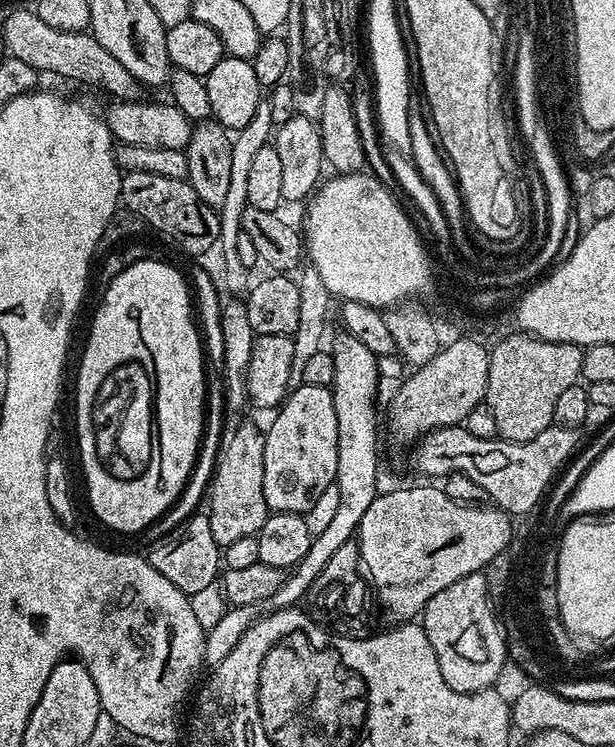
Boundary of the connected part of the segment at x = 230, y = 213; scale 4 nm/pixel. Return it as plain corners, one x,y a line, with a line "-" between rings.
265,103
263,108
256,111
254,117
246,127
239,129
233,137
231,150
231,176
230,191
226,194
226,200
223,206
218,210
220,217
219,238
216,240
216,248
222,258
223,274
222,280
225,288
231,295
243,295
250,286
249,269
241,262
241,256
238,254
238,234
241,232
241,219
243,212
248,205
246,198
247,175
250,174
251,161
258,154
258,150
266,143
269,143
274,130
273,125
273,107

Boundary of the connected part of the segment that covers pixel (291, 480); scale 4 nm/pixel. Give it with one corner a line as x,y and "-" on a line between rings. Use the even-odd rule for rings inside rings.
302,383
293,387
285,396
283,404
275,409
272,425
267,425
264,434
264,469
262,470
262,494
266,498
269,509
272,512
298,512
306,514
310,506
314,506
314,501
326,491
326,486
335,484
336,471
338,470
338,414
334,414
334,398
332,397
331,387
323,388
322,386
310,386

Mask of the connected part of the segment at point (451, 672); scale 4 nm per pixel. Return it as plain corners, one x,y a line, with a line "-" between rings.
484,572
466,574
466,578
458,578
454,586
438,590
422,609
422,627
426,630
426,638
430,638
430,646
434,646
438,670
442,670
442,678
446,678
450,690
481,692
493,687
503,674
509,650
501,621
489,597

